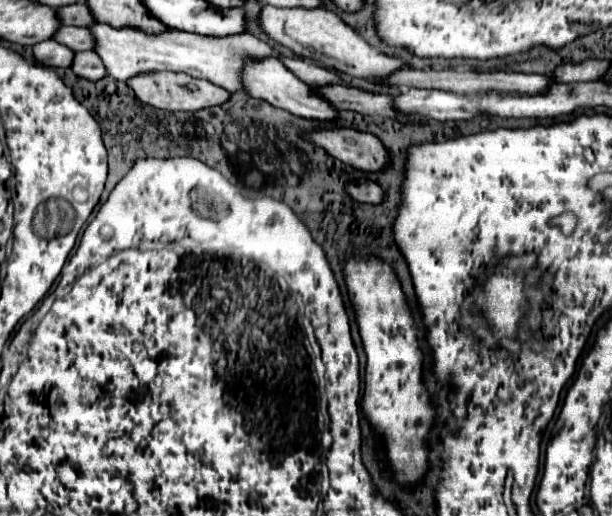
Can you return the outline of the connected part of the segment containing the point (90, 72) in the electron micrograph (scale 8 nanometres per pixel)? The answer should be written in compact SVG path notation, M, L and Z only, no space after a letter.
M76 52L74 54L74 64L70 68L76 76L80 76L84 80L90 80L90 82L100 80L106 74L102 60L94 52Z

